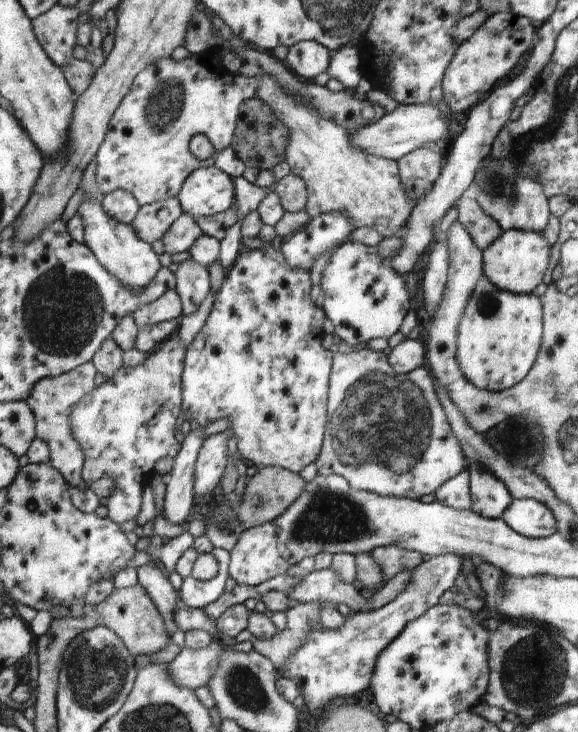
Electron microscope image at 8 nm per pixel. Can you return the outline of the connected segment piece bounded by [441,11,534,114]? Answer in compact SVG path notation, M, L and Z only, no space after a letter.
M512 11L494 13L470 39L459 44L441 84L443 99L450 106L451 112L458 114L470 110L472 106L476 107L476 104L482 103L494 90L496 84L502 83L514 68L521 67L522 60L525 60L528 50L532 48L532 23L529 18L516 15Z

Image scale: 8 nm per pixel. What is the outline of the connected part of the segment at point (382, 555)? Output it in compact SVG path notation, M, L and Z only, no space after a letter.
M376 547L370 552L383 574L384 582L395 580L402 571L415 569L423 560L418 551L407 551L400 547Z

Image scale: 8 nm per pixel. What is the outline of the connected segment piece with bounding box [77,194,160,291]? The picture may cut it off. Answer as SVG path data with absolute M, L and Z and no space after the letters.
M86 194L77 213L83 218L84 244L95 253L95 257L104 265L104 268L107 268L107 271L111 272L112 276L115 276L124 287L130 291L138 291L154 282L152 278L160 270L158 255L154 254L150 244L140 240L135 229L129 224L125 225L114 220L107 212L104 212L101 204L88 201Z

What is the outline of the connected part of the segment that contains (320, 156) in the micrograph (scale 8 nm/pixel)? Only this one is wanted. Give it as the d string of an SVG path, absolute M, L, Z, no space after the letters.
M268 75L256 77L259 86L259 99L267 102L273 113L290 131L289 141L285 152L285 161L291 173L301 176L307 185L307 206L304 210L311 219L331 212L345 214L354 227L370 227L376 229L383 238L398 235L415 208L415 200L404 190L399 176L397 161L372 156L367 152L355 149L351 145L351 132L343 129L331 120L319 115L316 109L302 103L297 97L285 93L280 85Z

